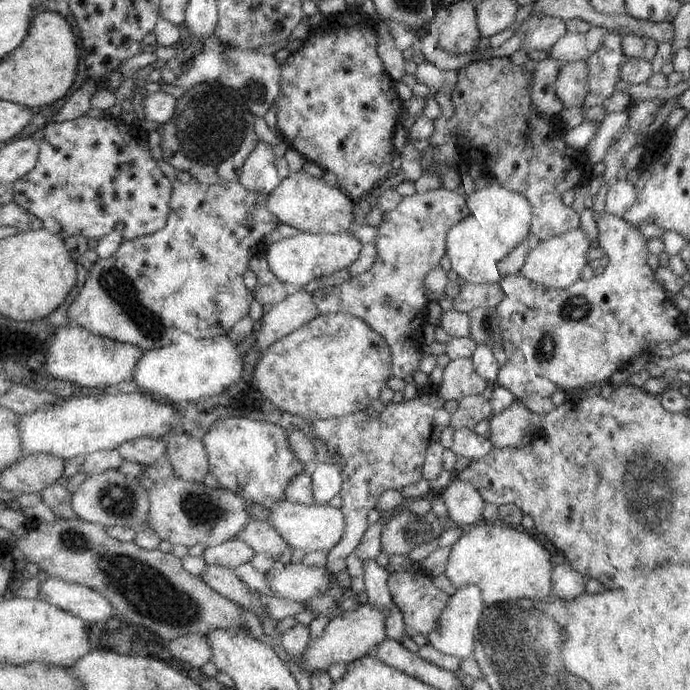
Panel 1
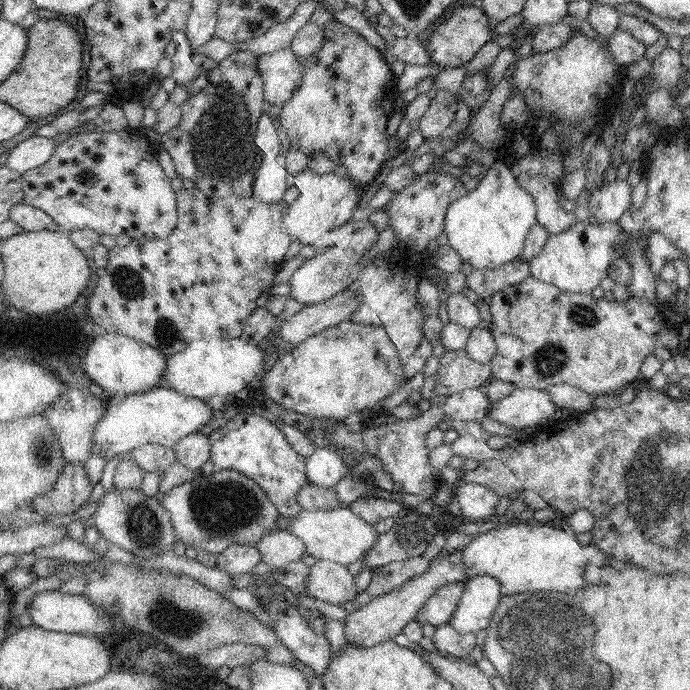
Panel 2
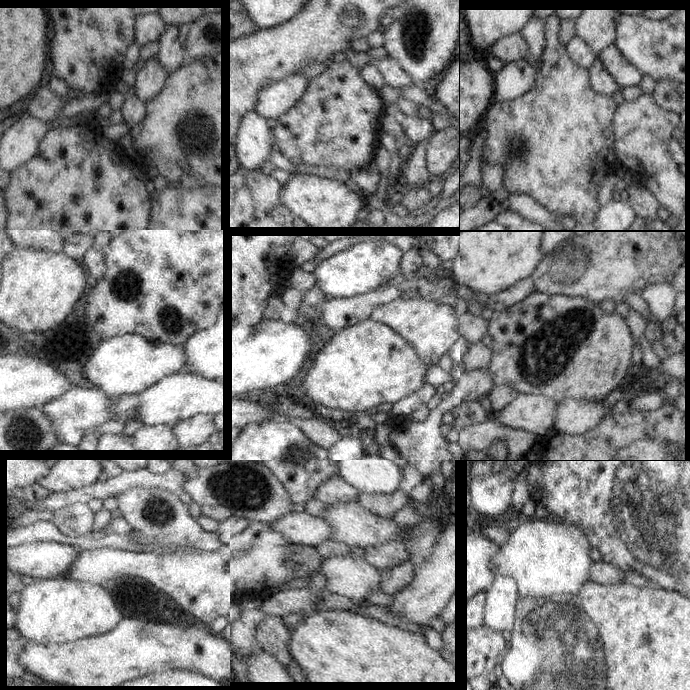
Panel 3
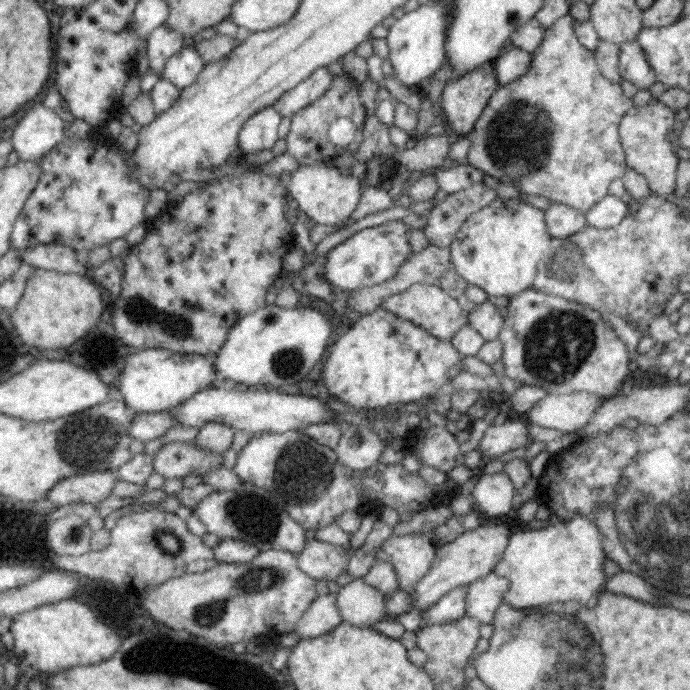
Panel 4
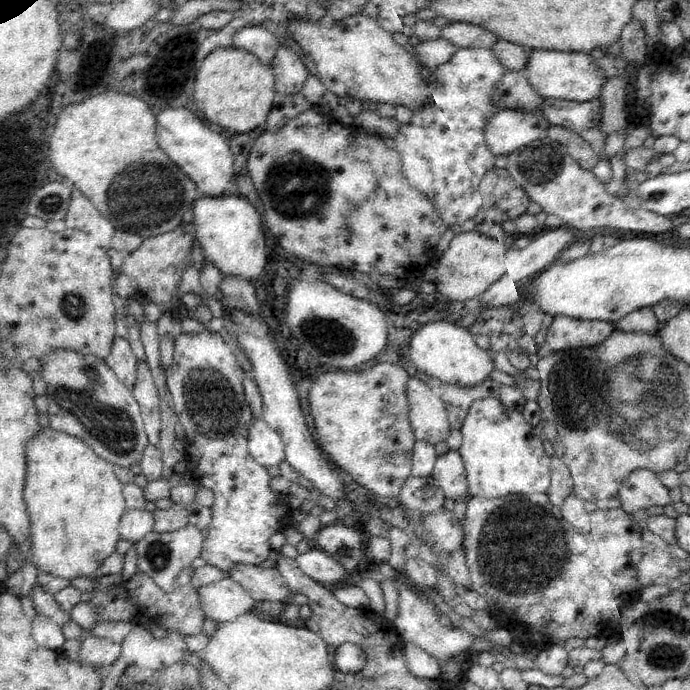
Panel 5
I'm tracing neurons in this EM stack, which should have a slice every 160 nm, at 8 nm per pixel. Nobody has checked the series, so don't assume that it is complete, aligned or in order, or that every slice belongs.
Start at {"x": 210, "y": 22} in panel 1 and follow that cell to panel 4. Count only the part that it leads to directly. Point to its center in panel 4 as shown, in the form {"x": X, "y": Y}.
{"x": 184, "y": 68}

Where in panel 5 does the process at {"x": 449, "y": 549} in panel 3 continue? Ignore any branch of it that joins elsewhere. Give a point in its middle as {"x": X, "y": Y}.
{"x": 266, "y": 584}

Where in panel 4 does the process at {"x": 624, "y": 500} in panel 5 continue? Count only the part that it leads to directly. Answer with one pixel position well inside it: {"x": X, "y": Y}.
{"x": 642, "y": 133}

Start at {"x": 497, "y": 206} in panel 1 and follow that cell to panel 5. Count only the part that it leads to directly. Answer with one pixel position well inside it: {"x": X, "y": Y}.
{"x": 499, "y": 451}

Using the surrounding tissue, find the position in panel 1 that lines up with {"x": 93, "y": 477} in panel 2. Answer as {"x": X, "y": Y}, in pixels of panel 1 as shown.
{"x": 83, "y": 467}

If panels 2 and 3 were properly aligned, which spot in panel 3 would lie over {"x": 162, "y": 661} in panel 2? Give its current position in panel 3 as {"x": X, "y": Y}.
{"x": 160, "y": 611}

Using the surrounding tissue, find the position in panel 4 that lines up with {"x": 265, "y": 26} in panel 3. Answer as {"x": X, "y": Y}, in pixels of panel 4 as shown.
{"x": 282, "y": 21}

